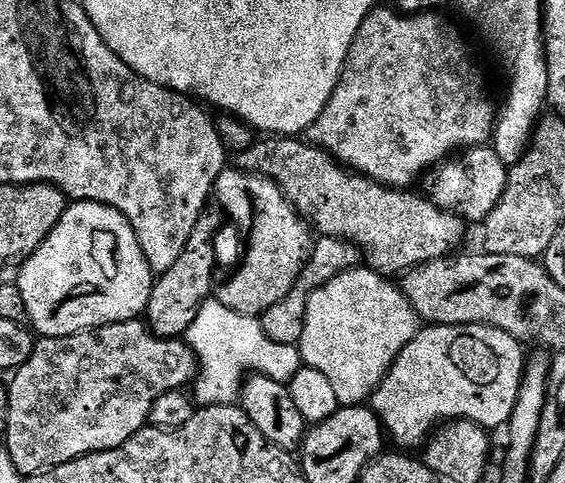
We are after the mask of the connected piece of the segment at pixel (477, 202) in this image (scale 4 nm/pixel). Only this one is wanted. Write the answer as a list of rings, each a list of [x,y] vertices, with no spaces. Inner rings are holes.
[[[489,145],[471,146],[441,163],[433,171],[434,183],[430,186],[428,197],[437,204],[441,210],[457,214],[467,224],[481,224],[500,204],[506,191],[508,167],[500,156]]]

